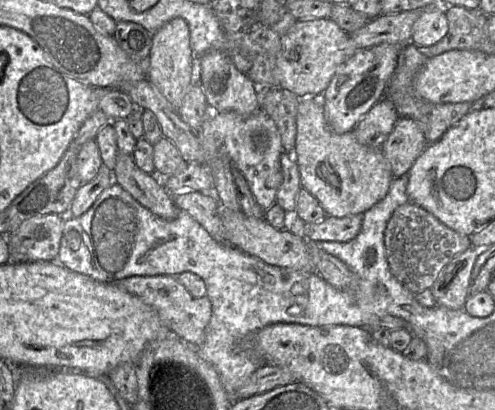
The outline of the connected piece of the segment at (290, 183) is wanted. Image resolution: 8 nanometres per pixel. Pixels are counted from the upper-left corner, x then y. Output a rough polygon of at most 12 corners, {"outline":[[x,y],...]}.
{"outline":[[286,152],[280,157],[282,181],[276,203],[294,212],[301,189],[296,160]]}

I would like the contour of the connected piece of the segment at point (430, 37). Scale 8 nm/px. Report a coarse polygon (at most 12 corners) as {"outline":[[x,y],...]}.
{"outline":[[442,6],[425,8],[413,25],[411,43],[434,45],[448,20]]}

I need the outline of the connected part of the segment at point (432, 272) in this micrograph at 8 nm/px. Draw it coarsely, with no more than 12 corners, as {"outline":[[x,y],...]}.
{"outline":[[405,203],[384,231],[395,278],[414,294],[472,246]]}

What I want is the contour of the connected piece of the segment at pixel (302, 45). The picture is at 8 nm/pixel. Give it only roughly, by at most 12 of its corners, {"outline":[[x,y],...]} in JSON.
{"outline":[[330,18],[297,20],[281,38],[277,87],[321,97],[356,51]]}

